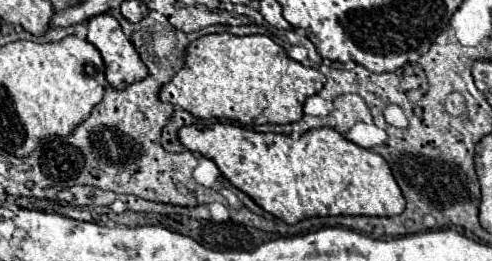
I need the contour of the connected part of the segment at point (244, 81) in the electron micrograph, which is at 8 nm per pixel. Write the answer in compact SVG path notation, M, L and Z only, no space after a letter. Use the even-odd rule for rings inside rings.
M228 33L204 35L186 47L184 67L160 89L160 101L178 105L194 117L230 119L242 125L294 123L302 119L302 105L324 87L326 77L290 59L284 47L266 35L236 37Z

